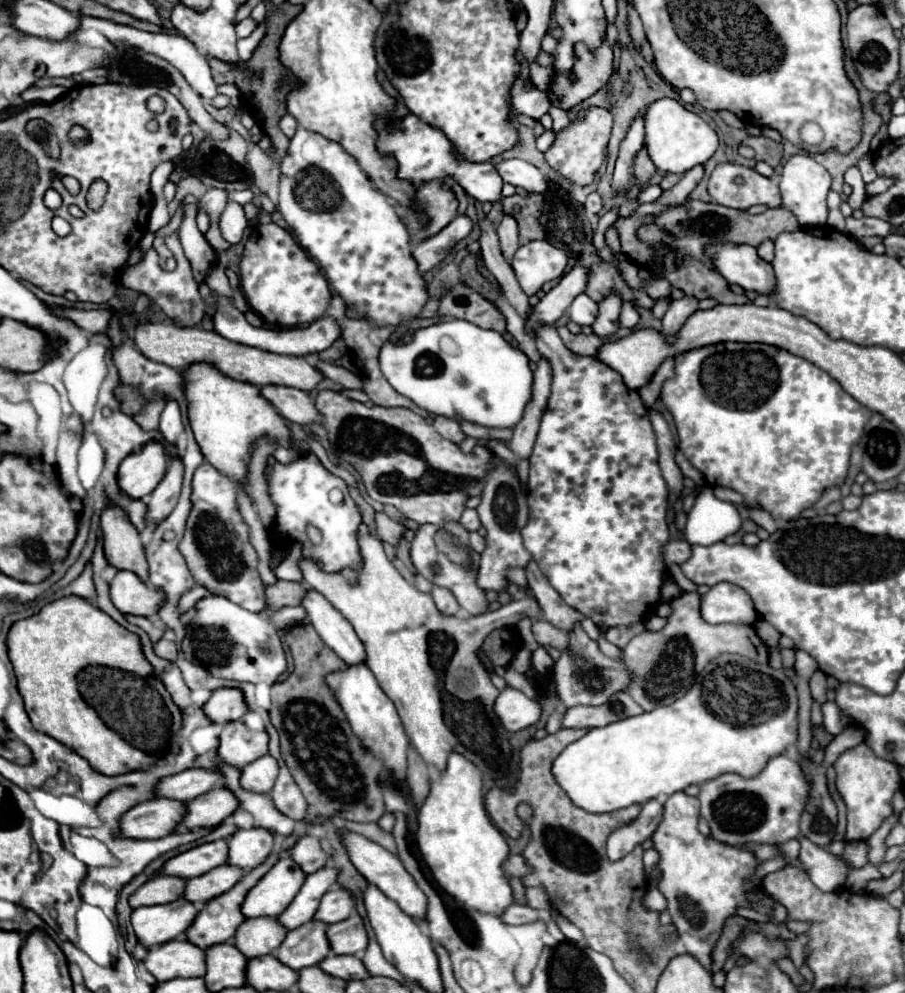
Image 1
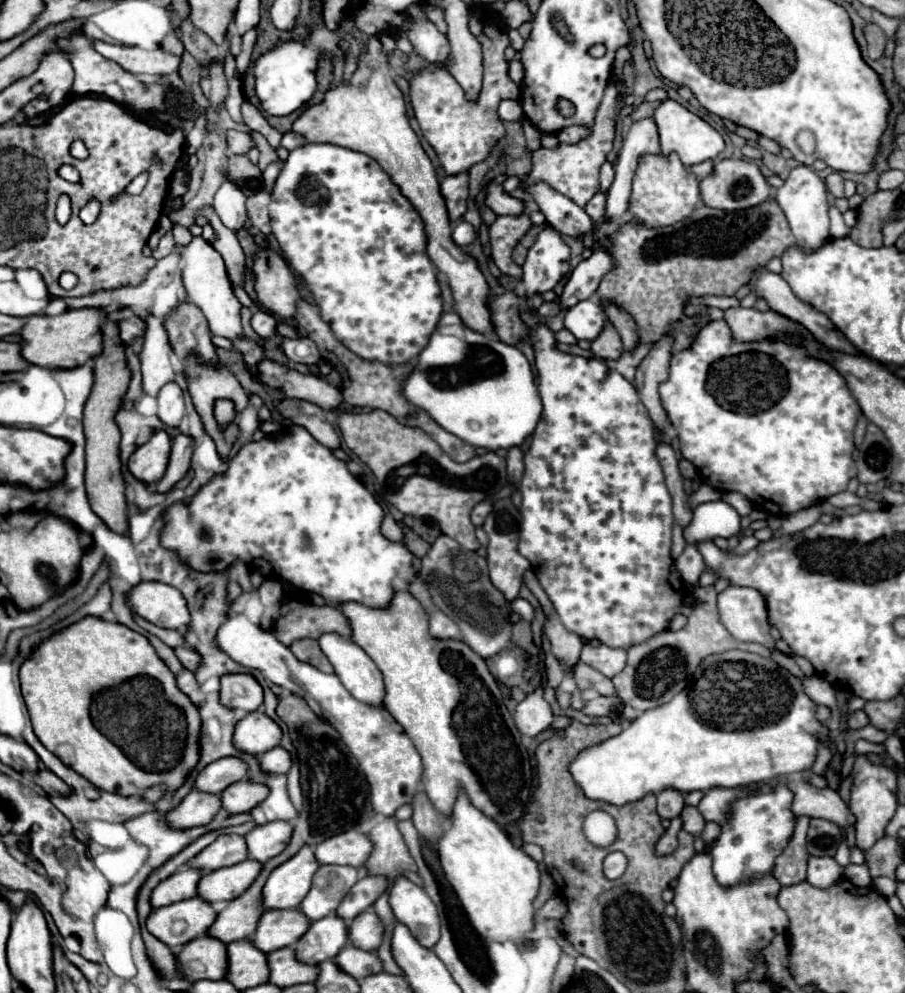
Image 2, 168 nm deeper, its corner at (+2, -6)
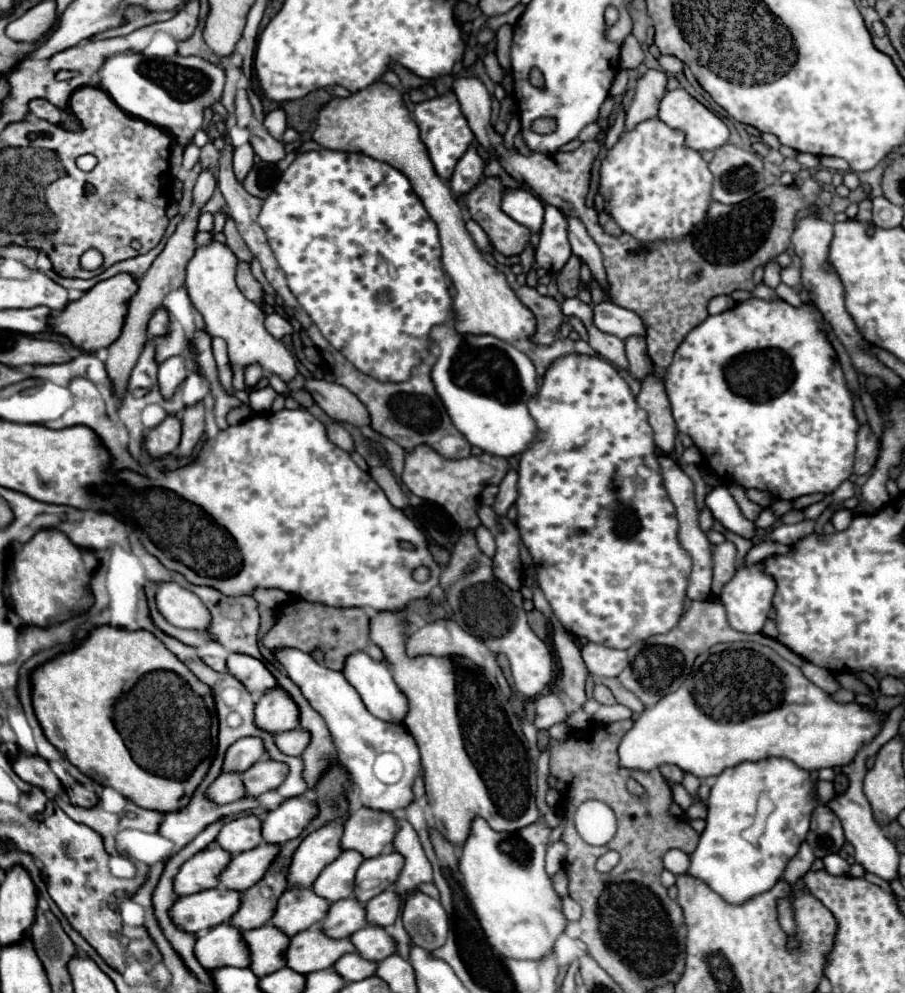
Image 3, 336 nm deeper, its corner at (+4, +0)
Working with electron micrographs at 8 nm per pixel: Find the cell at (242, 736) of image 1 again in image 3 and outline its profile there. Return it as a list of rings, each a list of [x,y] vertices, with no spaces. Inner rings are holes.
[[[279,687],[263,693],[255,701],[255,725],[271,735],[297,729],[297,715],[297,705]]]

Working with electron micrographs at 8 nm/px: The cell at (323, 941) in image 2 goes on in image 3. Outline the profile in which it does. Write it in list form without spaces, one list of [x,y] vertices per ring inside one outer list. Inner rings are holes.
[[[355,897],[331,903],[325,919],[321,921],[321,931],[331,939],[345,939],[367,925],[363,905]]]

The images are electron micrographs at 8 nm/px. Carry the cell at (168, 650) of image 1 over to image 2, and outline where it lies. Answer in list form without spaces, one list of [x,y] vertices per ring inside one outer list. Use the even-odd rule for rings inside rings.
[[[177,647],[175,649],[179,661],[183,663],[183,667],[195,671],[199,665],[201,665],[201,655],[195,651],[195,649],[189,649],[189,647]]]

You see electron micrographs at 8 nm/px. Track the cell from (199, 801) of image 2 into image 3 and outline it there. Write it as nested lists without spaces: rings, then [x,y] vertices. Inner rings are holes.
[[[239,773],[219,775],[207,789],[205,797],[215,805],[227,805],[243,797],[243,783],[239,783]]]

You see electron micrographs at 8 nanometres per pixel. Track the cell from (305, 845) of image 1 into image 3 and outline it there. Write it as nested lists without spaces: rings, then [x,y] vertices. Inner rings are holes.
[[[359,807],[351,815],[351,819],[345,821],[339,847],[343,851],[347,849],[357,851],[363,855],[363,859],[371,859],[391,849],[391,841],[395,833],[397,833],[397,825],[391,815],[381,811],[371,811],[367,807]]]

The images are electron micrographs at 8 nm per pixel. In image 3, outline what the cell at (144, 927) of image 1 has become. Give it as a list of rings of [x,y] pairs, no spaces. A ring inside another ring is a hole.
[[[223,887],[205,889],[187,897],[179,897],[171,909],[169,917],[177,929],[187,933],[197,933],[201,929],[211,929],[219,923],[227,923],[239,907],[239,893],[227,891]]]

